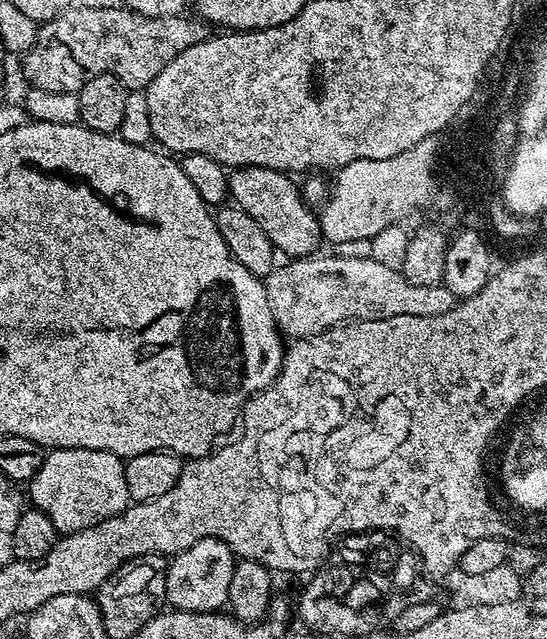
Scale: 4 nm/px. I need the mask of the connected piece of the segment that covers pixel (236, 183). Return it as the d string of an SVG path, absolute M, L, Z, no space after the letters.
M261 166L237 168L227 177L227 191L237 207L245 210L245 214L249 214L249 218L254 218L261 225L261 230L269 234L269 242L274 246L276 253L283 255L284 252L284 257L287 258L302 258L312 255L318 249L315 247L321 244L320 217L316 209L303 199L300 185L294 184L291 180L294 179L288 173L269 170Z

